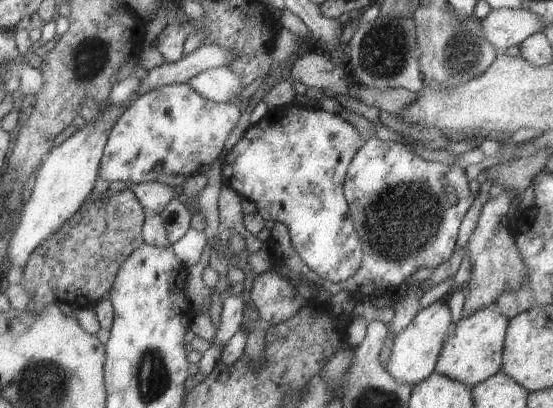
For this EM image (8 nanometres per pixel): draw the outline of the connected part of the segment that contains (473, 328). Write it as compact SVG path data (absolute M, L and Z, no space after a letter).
M486 306L482 309L476 309L470 316L461 318L456 324L450 327L447 337L443 342L440 354L438 355L434 371L440 375L446 375L458 382L463 382L469 387L473 387L480 381L486 380L495 372L501 370L502 353L503 353L503 340L505 337L505 330L508 324L508 319L500 314L492 306Z

